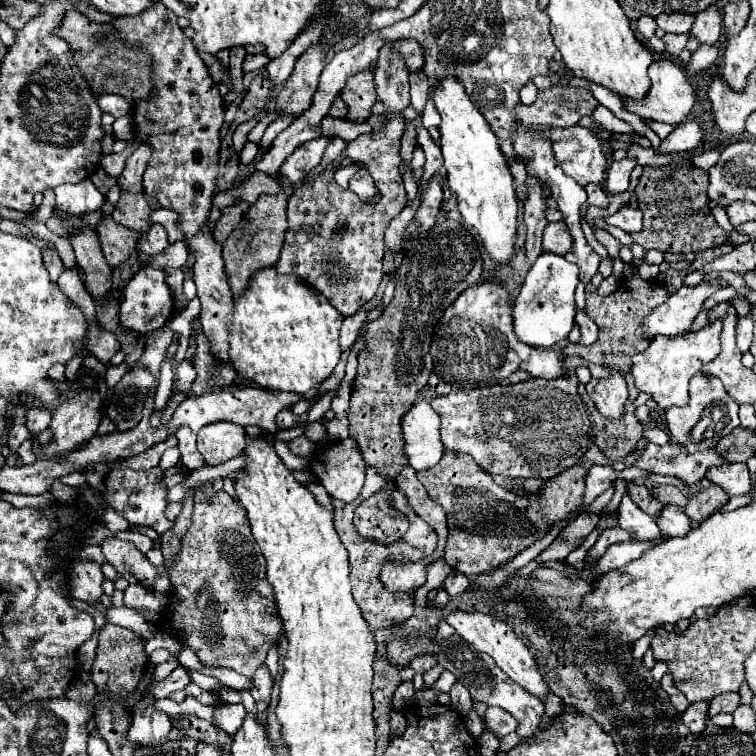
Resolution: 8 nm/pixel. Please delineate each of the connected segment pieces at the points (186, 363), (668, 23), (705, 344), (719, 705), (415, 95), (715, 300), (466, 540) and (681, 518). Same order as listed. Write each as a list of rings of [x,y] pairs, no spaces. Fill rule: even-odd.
[[[193,338],[189,340],[189,348],[187,348],[185,360],[183,360],[183,362],[177,366],[177,370],[175,370],[179,384],[173,388],[173,392],[185,394],[185,396],[191,394],[191,386],[193,386],[193,380],[195,380],[195,376],[197,376],[197,372],[195,372],[191,360],[193,360]]]
[[[673,12],[673,14],[659,14],[655,18],[657,26],[663,32],[671,32],[671,34],[685,34],[685,32],[689,32],[691,26],[693,26],[693,20],[695,20],[695,16],[691,16],[691,14],[677,14],[677,12]]]
[[[721,320],[701,328],[699,332],[691,332],[687,336],[657,336],[651,340],[645,352],[633,356],[631,376],[635,380],[635,388],[639,392],[649,394],[659,410],[667,410],[671,406],[685,406],[689,400],[689,380],[695,376],[703,364],[711,362],[719,354],[719,334],[721,334]]]
[[[729,692],[729,694],[719,694],[709,702],[709,712],[707,712],[707,722],[715,716],[715,714],[733,714],[733,710],[739,706],[739,694],[737,692]]]
[[[419,70],[415,74],[409,74],[409,80],[411,80],[411,106],[417,112],[421,112],[429,96],[429,78]]]
[[[733,286],[719,288],[719,290],[709,298],[709,300],[705,300],[703,310],[709,310],[709,308],[713,308],[713,306],[715,306],[715,304],[719,304],[719,302],[731,302],[735,296],[737,296],[737,290],[735,290]]]
[[[445,452],[443,460],[439,462],[439,474],[435,466],[431,470],[417,472],[417,478],[425,486],[429,498],[441,504],[447,512],[449,536],[443,558],[453,570],[465,574],[467,578],[491,572],[507,560],[515,558],[519,552],[545,538],[555,524],[571,518],[571,514],[577,514],[583,508],[587,468],[581,464],[575,464],[573,468],[551,478],[535,494],[517,496],[497,486],[473,458],[461,456],[463,454]]]
[[[667,504],[663,510],[661,510],[661,516],[657,516],[657,526],[661,528],[661,534],[663,536],[685,536],[689,530],[691,530],[691,520],[685,516],[683,508],[679,506],[673,506],[673,504]]]

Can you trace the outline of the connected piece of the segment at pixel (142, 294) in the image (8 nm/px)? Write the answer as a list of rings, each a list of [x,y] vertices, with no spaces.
[[[141,268],[125,286],[123,302],[119,306],[121,324],[137,334],[149,334],[165,326],[167,318],[173,314],[173,296],[163,280],[163,270]]]

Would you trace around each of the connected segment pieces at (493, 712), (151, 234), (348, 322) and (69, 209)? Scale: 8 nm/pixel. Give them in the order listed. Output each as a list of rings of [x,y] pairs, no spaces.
[[[487,708],[485,722],[487,722],[489,730],[493,730],[495,734],[499,734],[501,738],[505,734],[517,730],[517,720],[513,720],[513,716],[509,716],[509,712],[505,712],[501,708]]]
[[[153,224],[149,228],[147,234],[143,234],[137,242],[137,250],[139,252],[145,252],[145,254],[163,254],[165,248],[169,246],[169,240],[167,240],[167,232],[161,224]]]
[[[359,310],[353,316],[343,320],[343,326],[341,326],[341,348],[343,350],[347,350],[355,342],[355,338],[357,338],[361,326],[365,324],[365,320],[367,320],[367,310]]]
[[[89,178],[81,180],[81,184],[57,186],[55,196],[57,196],[55,210],[61,210],[69,216],[93,212],[101,208],[105,202],[105,196],[95,188],[95,184]]]

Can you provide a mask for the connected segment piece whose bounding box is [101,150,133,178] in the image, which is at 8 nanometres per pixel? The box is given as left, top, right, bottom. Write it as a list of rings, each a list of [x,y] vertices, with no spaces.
[[[125,150],[125,152],[121,152],[121,154],[103,154],[103,156],[101,156],[101,168],[107,172],[107,176],[117,178],[117,176],[121,174],[123,164],[125,164],[125,160],[129,158],[131,152],[133,152],[133,150]]]

